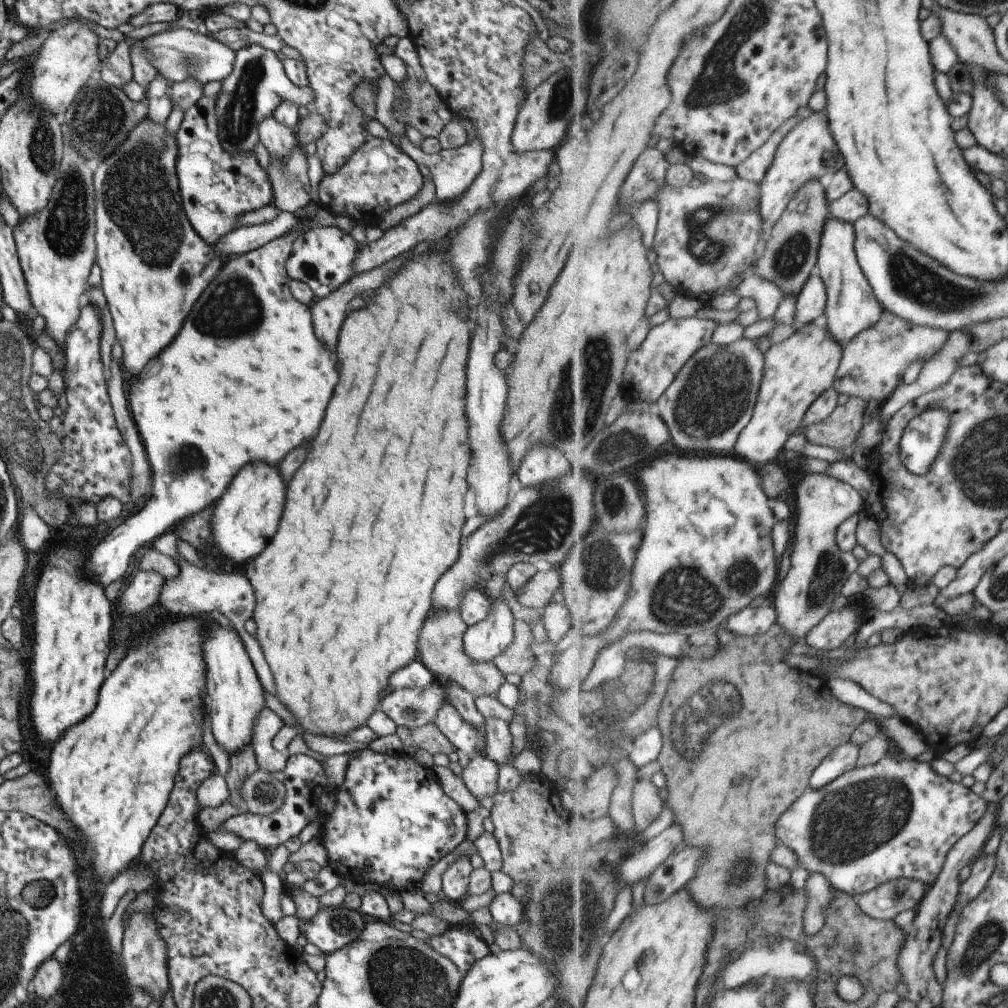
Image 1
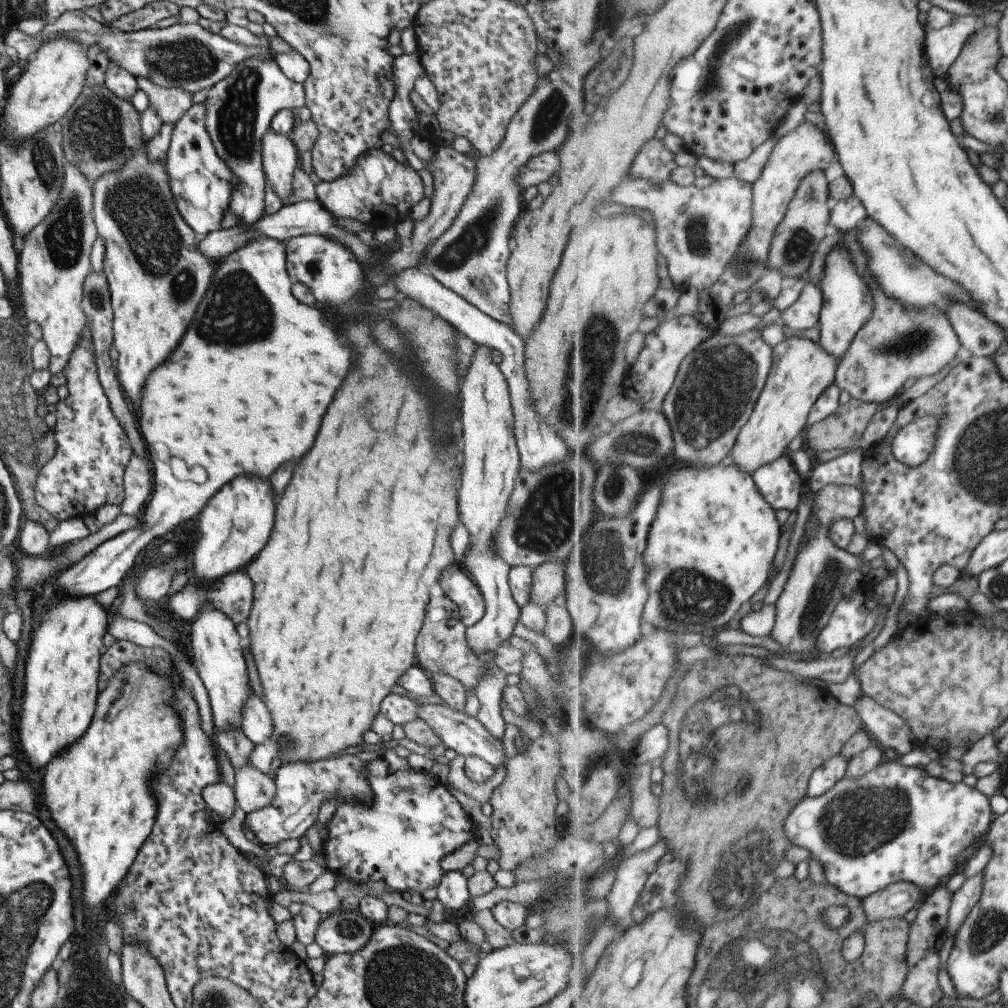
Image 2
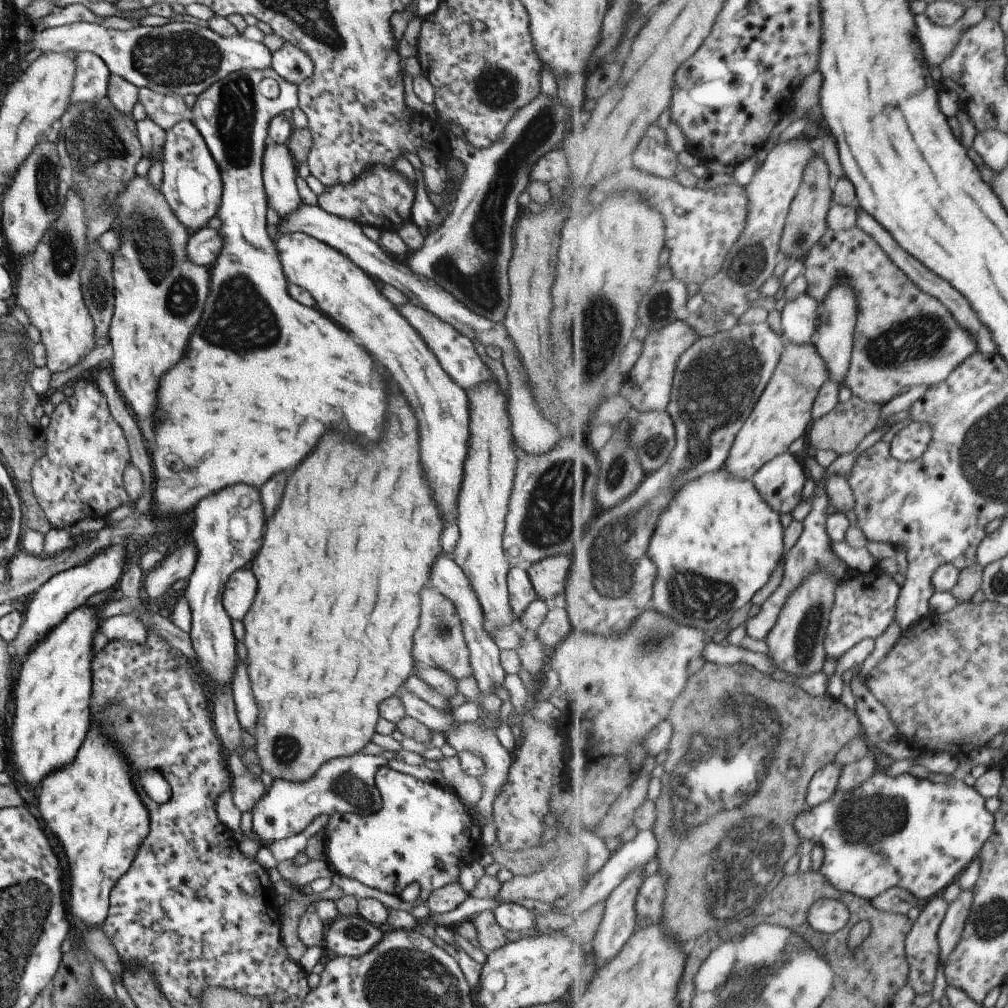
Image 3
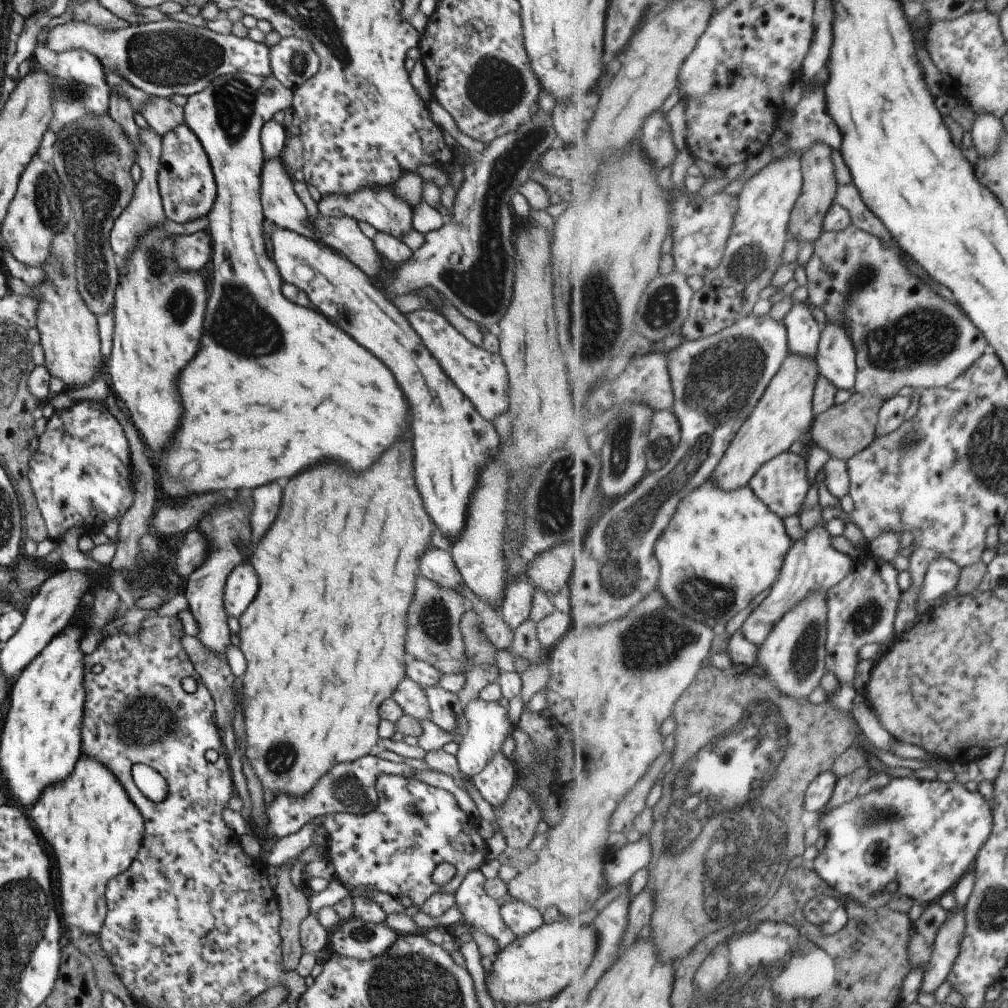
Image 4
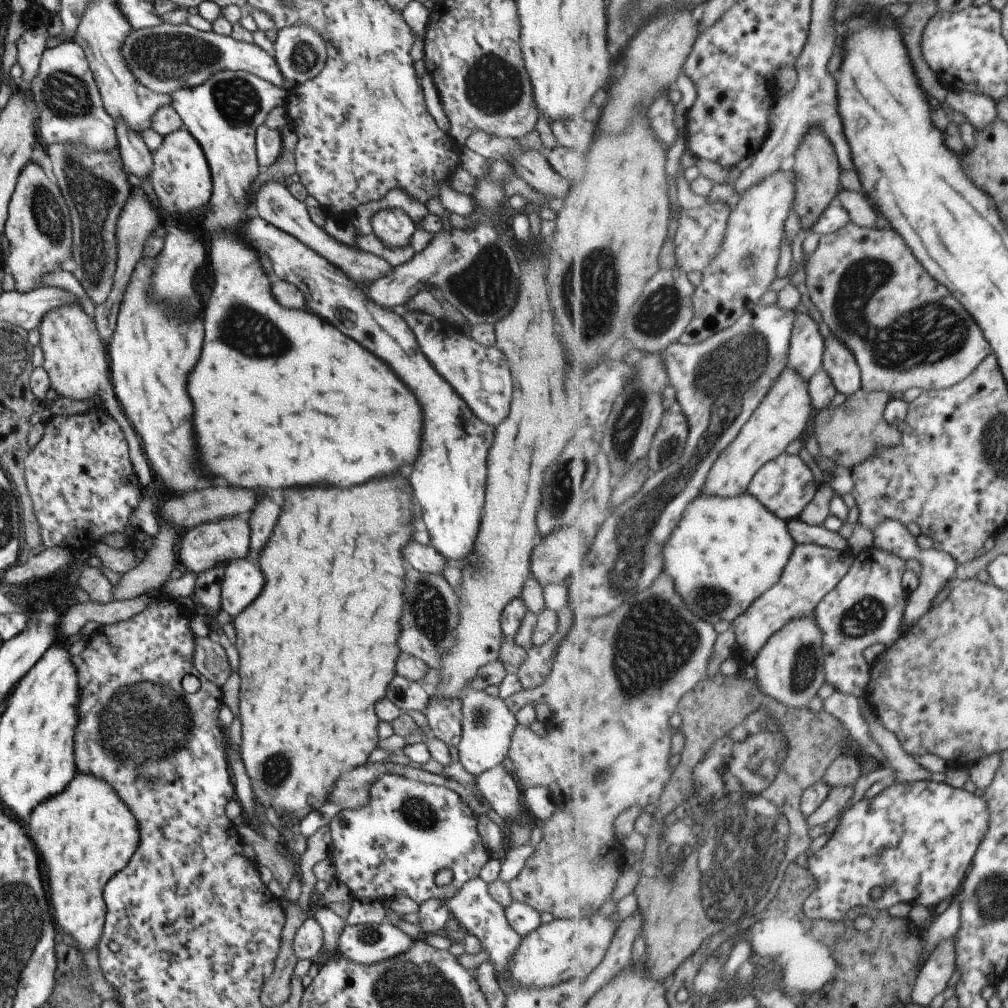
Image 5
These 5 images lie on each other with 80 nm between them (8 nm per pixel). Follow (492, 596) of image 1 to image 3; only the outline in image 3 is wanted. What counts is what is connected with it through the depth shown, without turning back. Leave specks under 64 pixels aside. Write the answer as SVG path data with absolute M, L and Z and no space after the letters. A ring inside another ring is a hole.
M483 382L483 386L465 390L465 394L469 400L469 418L473 420L469 420L469 450L465 456L463 478L457 494L455 524L459 528L459 542L450 557L466 574L482 610L483 630L489 635L498 628L510 626L516 618L509 606L506 589L506 578L511 565L502 551L505 508L514 480L516 460L511 450L510 420L507 420L505 398L497 382Z

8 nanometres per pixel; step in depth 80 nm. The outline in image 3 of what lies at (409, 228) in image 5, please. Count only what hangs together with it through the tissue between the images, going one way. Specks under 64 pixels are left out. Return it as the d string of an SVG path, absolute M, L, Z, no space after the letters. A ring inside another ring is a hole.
M377 163L367 167L354 181L324 187L323 192L316 196L316 205L342 219L349 219L358 224L367 223L379 230L396 231L405 222L409 222L410 208L415 196L413 183L394 168Z

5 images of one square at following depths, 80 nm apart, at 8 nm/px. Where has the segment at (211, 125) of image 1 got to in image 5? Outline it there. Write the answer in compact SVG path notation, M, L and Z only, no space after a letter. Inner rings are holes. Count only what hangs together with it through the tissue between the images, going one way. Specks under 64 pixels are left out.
M185 128L174 130L162 137L160 146L152 152L152 169L148 174L148 181L164 217L179 218L189 214L205 207L211 198L212 180L205 155L200 144Z

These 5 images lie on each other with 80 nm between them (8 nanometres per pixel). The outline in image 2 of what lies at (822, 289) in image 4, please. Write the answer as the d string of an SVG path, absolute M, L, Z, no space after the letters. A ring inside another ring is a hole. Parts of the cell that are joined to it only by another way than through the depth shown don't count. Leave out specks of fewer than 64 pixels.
M830 228L828 235L822 240L821 248L813 257L810 270L807 272L809 281L819 285L823 283L827 272L828 252L833 247L845 243L852 252L858 269L870 284L875 297L875 312L872 319L857 333L849 350L838 363L836 384L845 390L852 398L868 403L884 406L894 402L909 378L920 379L923 376L939 374L961 350L963 342L959 340L956 329L953 330L949 320L935 308L925 312L909 312L903 310L899 302L887 298L884 290L868 269L868 253L858 242L858 231L841 232Z

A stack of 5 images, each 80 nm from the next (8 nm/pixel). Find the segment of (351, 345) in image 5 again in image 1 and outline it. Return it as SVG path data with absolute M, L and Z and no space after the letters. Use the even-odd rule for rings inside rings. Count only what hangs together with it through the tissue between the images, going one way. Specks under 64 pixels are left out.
M249 44L234 52L232 71L224 78L221 90L214 98L220 143L228 155L242 155L253 151L258 140L257 124L262 118L271 115L277 103L293 101L297 106L305 106L314 100L309 87L296 87L285 76L282 62L272 50L260 44ZM319 208L312 214L310 224L307 214L291 230L263 246L224 259L215 278L197 298L193 312L185 316L185 322L169 348L151 358L139 376L135 375L131 382L126 383L128 409L133 414L151 470L150 492L140 510L123 518L115 530L90 548L84 569L94 583L104 588L115 580L121 580L127 564L133 560L135 550L147 546L149 541L166 530L171 530L185 514L205 508L213 498L217 500L241 466L255 460L277 464L289 452L289 448L299 446L313 436L337 382L337 370L335 360L323 352L311 332L310 310L291 294L284 264L298 234L313 227L330 226L349 233L353 223L365 229L366 222L357 222Z

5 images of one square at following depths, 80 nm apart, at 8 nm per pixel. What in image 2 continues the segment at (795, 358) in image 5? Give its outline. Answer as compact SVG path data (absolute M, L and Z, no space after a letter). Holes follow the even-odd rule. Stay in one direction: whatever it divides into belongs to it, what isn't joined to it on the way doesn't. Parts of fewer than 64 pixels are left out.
M807 281L798 299L780 315L780 324L795 330L813 328L820 322L823 305L822 287Z

